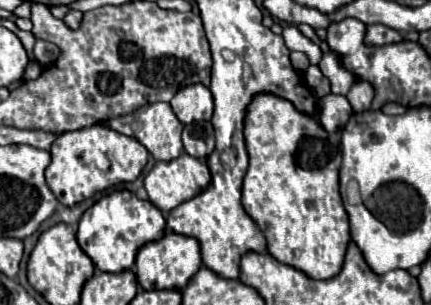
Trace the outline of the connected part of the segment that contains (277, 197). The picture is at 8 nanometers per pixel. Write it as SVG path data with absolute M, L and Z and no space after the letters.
M260 92L246 106L244 140L250 166L242 184L242 206L264 232L268 240L268 252L276 260L302 270L310 278L328 280L336 276L342 268L346 246L350 242L348 214L338 192L338 170L342 162L338 136L326 132L312 116L296 110L292 102L276 98L268 92Z

